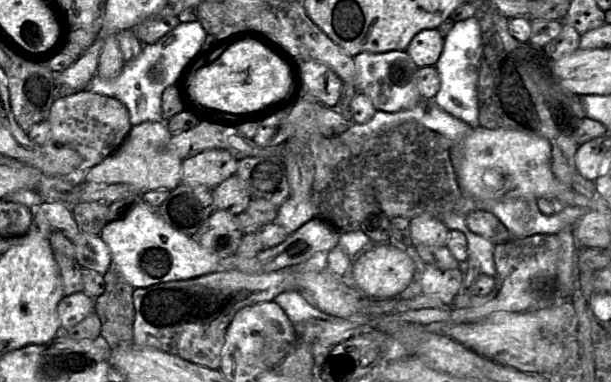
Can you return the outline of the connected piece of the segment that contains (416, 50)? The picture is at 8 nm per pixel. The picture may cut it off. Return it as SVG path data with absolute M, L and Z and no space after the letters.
M427 29L417 33L411 40L406 52L418 68L435 66L444 49L445 38L438 29Z

